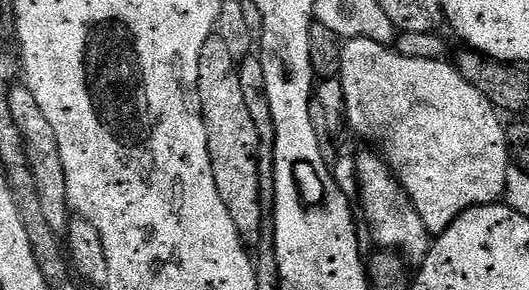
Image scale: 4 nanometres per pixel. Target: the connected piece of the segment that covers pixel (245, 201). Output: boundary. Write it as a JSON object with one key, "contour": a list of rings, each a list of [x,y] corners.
{"contour":[[[211,36],[203,43],[203,51],[199,51],[199,99],[201,100],[201,117],[207,127],[207,147],[211,155],[211,171],[215,175],[215,187],[219,187],[219,195],[223,198],[223,204],[227,206],[227,212],[231,214],[231,220],[241,233],[241,239],[246,246],[253,247],[262,240],[261,229],[261,180],[259,179],[259,167],[257,166],[257,152],[261,146],[259,133],[255,131],[255,123],[251,120],[251,114],[247,112],[247,103],[243,103],[243,87],[239,87],[239,75],[237,67],[239,61],[231,55],[227,43],[219,36]]]}

